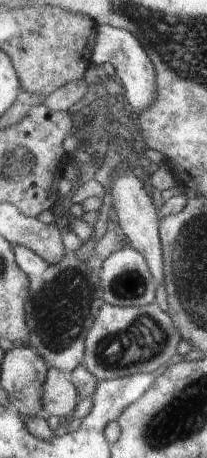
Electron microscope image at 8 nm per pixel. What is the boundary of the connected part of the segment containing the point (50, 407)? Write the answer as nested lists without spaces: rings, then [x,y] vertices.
[[[49,368],[42,393],[43,417],[71,415],[71,411],[78,405],[78,400],[77,387],[70,380],[69,375],[55,368]]]

